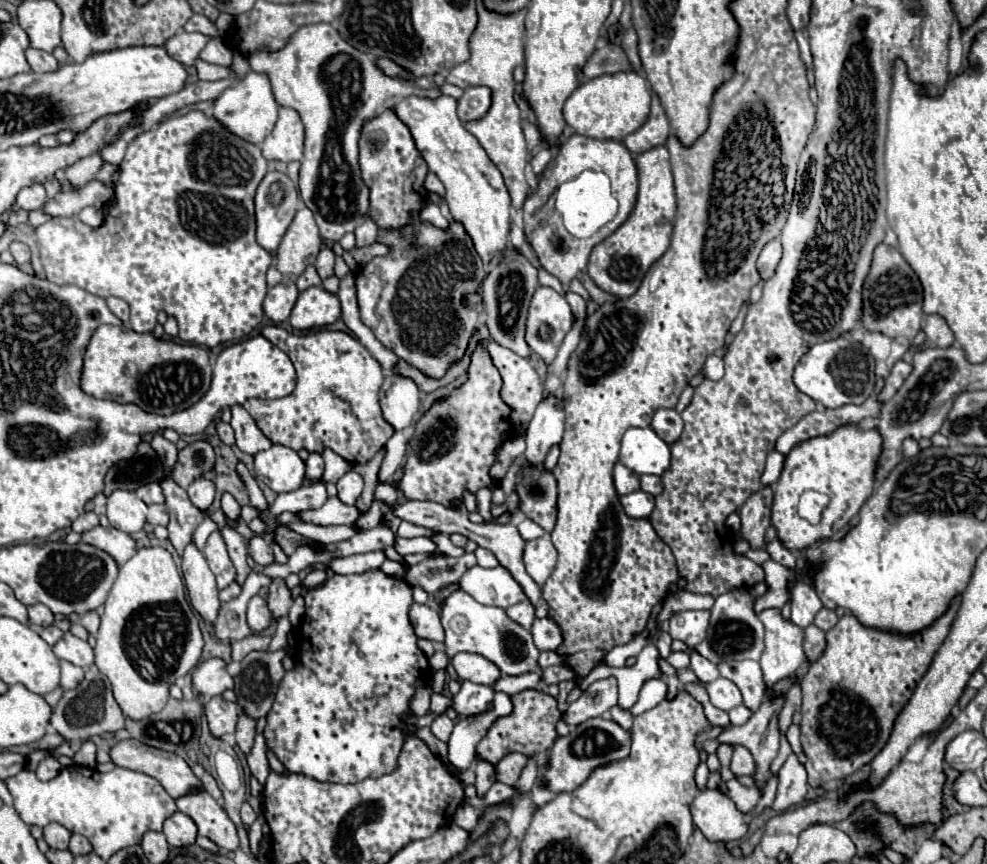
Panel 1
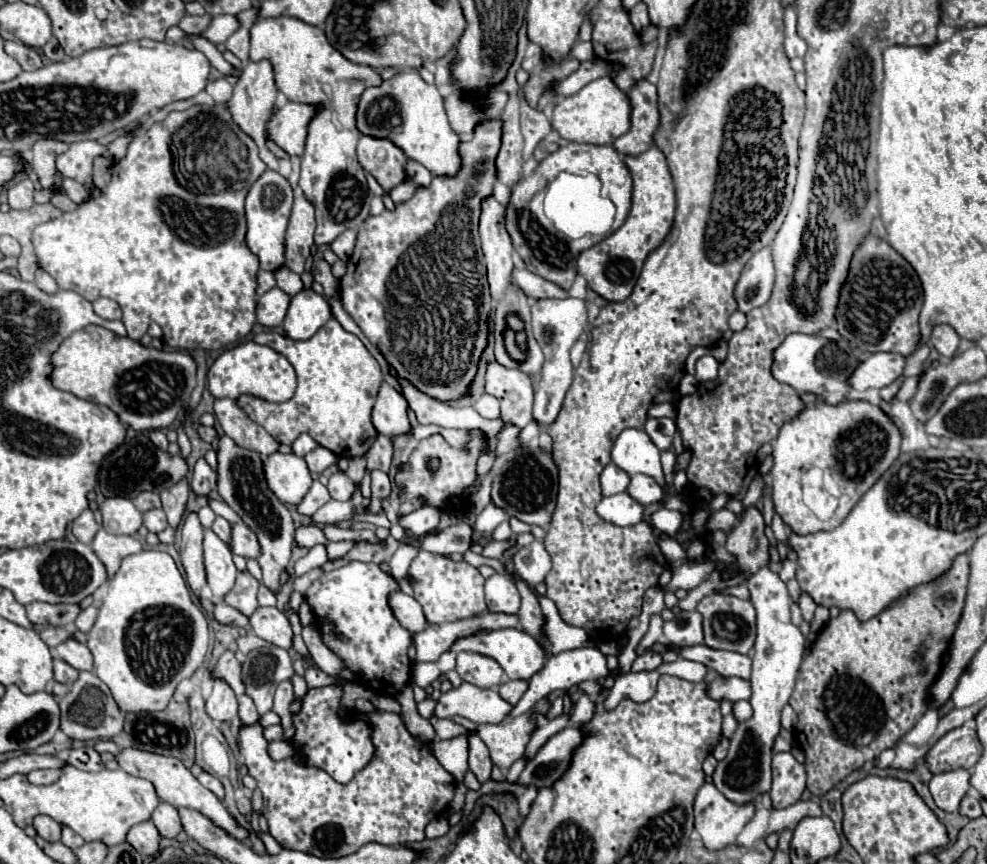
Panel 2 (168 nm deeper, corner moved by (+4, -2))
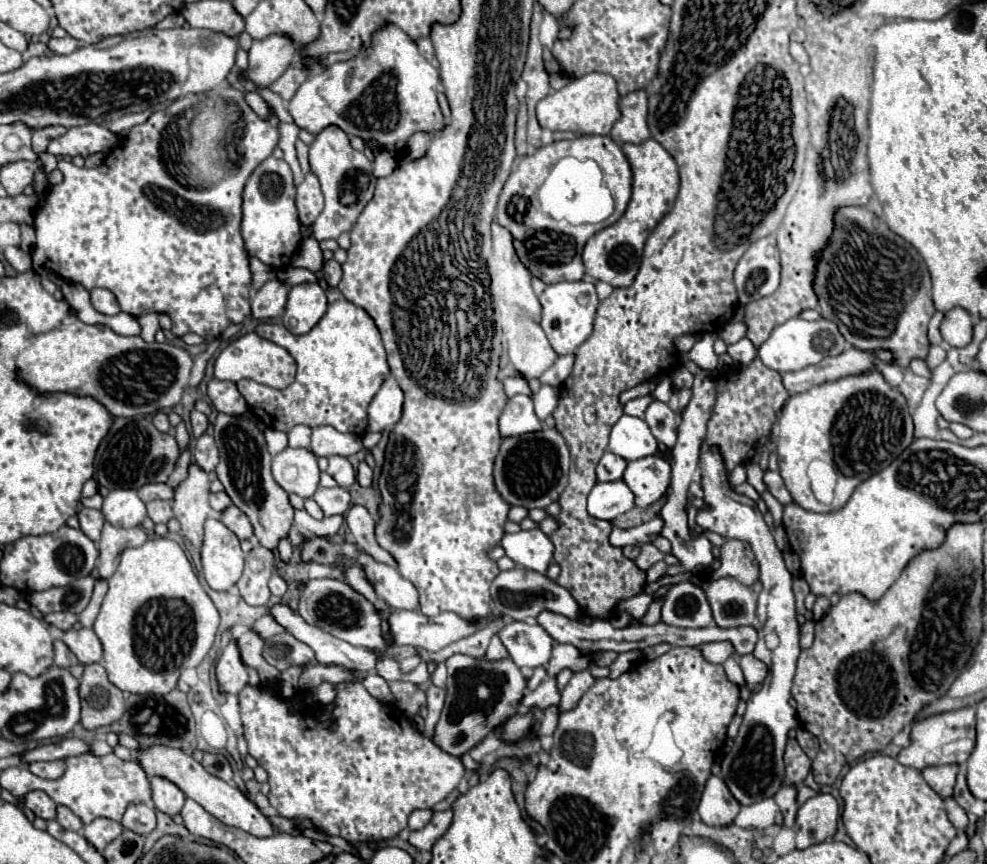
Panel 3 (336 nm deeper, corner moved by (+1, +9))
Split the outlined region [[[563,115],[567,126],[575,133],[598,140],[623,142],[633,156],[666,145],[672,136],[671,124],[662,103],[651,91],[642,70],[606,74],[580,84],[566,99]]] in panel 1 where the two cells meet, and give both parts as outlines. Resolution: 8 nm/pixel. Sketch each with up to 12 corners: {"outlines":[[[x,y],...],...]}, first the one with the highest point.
{"outlines":[[[642,70],[598,76],[566,99],[575,133],[623,142],[646,123]],[[656,93],[646,123],[626,136],[633,156],[666,145],[671,124]]]}

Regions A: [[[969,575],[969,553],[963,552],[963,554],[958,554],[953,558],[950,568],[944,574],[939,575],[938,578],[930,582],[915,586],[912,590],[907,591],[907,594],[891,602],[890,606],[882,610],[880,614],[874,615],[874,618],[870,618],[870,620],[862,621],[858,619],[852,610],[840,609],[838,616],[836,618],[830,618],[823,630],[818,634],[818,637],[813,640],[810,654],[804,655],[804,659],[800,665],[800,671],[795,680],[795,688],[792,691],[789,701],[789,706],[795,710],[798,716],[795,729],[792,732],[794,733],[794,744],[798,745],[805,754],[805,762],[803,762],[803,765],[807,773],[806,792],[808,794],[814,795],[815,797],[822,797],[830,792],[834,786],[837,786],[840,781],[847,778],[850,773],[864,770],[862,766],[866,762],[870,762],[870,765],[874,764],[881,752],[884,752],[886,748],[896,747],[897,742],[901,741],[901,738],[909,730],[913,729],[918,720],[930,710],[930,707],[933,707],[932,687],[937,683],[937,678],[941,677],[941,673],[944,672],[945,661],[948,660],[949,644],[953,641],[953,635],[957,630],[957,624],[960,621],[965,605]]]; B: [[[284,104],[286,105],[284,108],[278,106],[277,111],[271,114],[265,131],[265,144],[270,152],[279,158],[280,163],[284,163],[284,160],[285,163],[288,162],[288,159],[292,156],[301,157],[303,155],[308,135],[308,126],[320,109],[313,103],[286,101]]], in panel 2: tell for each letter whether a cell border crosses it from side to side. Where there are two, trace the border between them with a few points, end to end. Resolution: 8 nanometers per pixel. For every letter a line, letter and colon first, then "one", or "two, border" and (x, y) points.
A: one
B: two, border (266, 129), (268, 135), (291, 156)

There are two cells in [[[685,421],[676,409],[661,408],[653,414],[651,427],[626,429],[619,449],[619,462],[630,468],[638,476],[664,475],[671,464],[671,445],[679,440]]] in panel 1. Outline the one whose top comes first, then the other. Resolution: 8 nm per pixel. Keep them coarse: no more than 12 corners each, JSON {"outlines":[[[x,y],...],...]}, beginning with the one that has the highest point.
{"outlines":[[[659,409],[651,428],[669,445],[679,440],[681,413]],[[651,427],[626,429],[619,462],[661,476],[671,445]]]}

